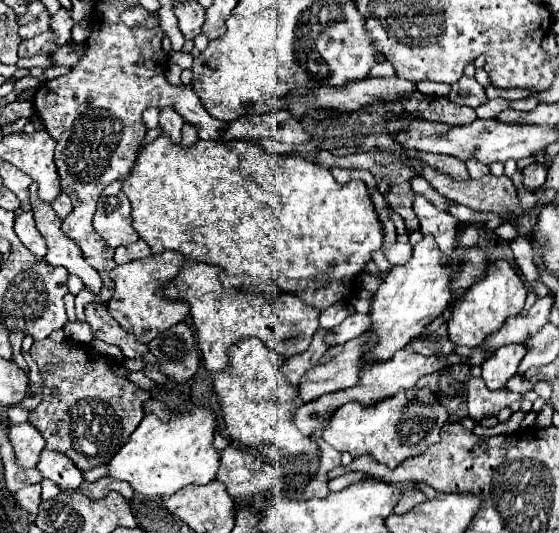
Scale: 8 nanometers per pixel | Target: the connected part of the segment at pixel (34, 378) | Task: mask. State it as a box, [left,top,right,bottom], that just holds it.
[22,351,42,396]

